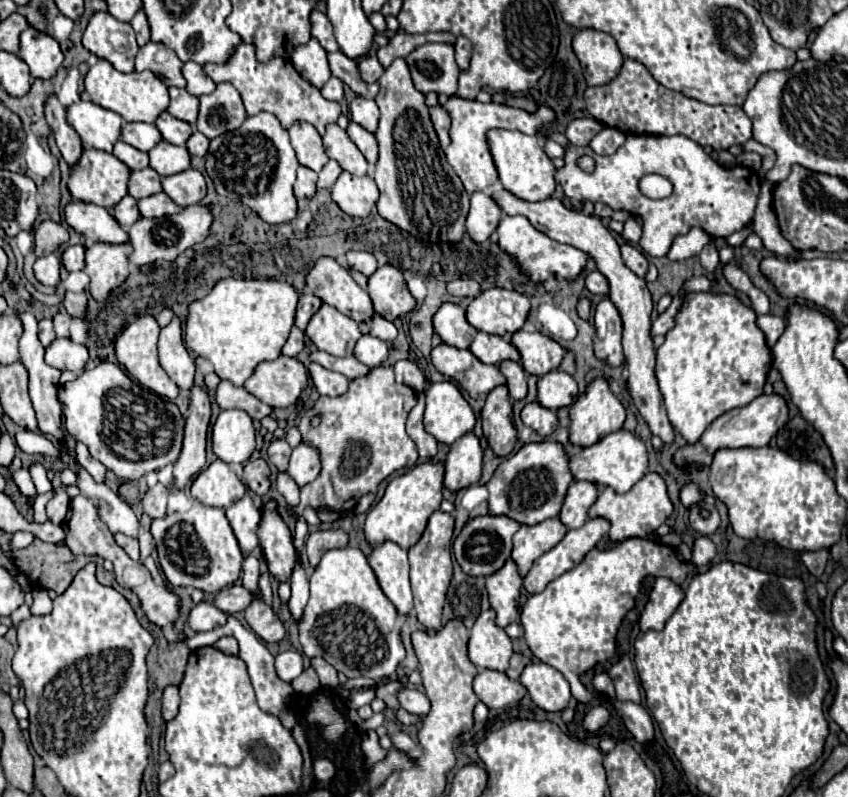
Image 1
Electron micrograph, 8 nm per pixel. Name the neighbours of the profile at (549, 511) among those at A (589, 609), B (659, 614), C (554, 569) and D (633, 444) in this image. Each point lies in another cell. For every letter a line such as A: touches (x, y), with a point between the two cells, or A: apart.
A: apart
B: apart
C: apart
D: touches (571, 469)

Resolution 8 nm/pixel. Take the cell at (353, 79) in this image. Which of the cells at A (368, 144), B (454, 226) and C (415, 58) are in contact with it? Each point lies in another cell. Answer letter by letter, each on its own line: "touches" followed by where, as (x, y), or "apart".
A: apart
B: touches (378, 90)
C: apart

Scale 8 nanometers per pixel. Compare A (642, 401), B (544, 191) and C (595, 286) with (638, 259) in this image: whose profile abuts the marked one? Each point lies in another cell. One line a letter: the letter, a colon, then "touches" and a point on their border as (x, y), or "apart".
A: touches (626, 265)
B: apart
C: apart

